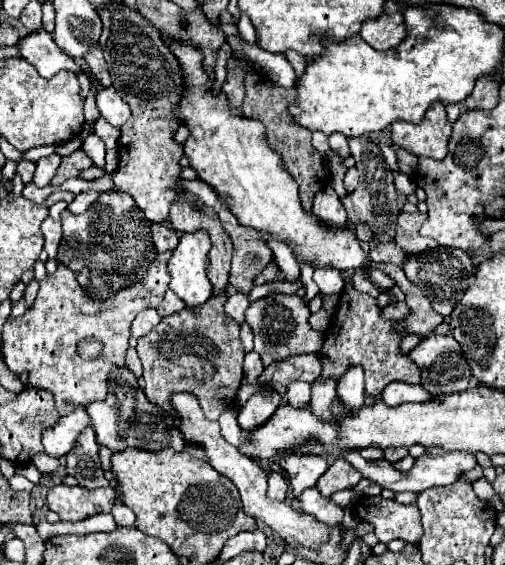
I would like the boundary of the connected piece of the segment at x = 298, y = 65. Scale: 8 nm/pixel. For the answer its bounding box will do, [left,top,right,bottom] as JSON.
[285,50,307,77]

